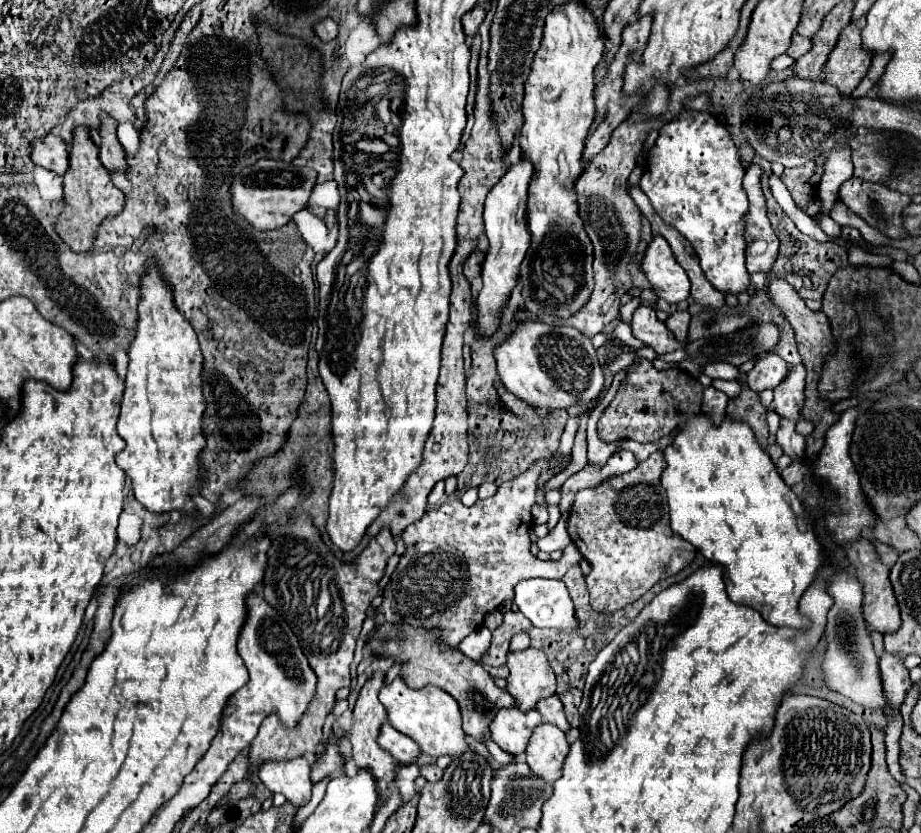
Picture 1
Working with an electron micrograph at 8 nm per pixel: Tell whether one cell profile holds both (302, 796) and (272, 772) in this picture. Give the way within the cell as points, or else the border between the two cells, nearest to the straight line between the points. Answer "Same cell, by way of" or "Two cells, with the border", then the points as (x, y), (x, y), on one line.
Same cell, by way of (284, 785)

